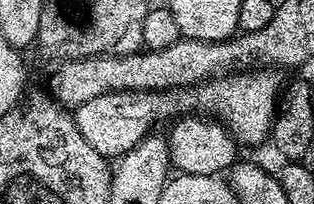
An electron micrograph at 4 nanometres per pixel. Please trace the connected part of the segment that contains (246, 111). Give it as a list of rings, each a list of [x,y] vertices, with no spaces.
[[[239,70],[227,76],[217,76],[215,80],[205,80],[192,88],[169,88],[166,92],[109,92],[100,94],[100,98],[92,98],[81,106],[73,109],[72,115],[80,134],[100,155],[107,158],[124,156],[145,136],[153,133],[161,120],[173,121],[183,114],[205,114],[213,118],[230,131],[231,136],[239,145],[267,143],[274,127],[275,113],[278,111],[280,85],[278,86],[279,73],[274,70]]]

